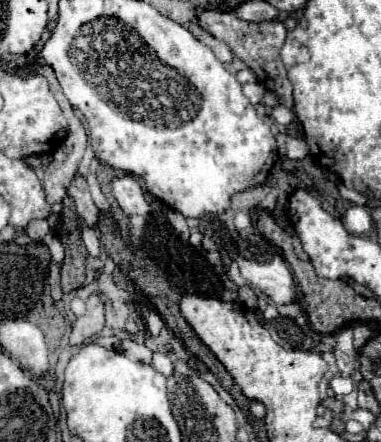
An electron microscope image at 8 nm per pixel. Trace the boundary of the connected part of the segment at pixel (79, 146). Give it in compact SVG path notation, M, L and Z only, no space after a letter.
M37 64L37 68L39 68L37 72L47 78L51 92L55 94L61 110L65 112L65 116L69 120L67 140L55 150L53 162L47 166L45 180L43 180L49 204L55 204L55 202L61 202L63 198L69 196L67 188L69 188L71 180L75 178L75 170L77 170L77 166L79 166L79 162L83 158L83 152L85 152L85 146L87 146L87 134L85 134L85 126L83 126L81 118L77 118L77 114L73 112L73 108L67 102L65 94L61 92L61 86L59 86L51 66Z

